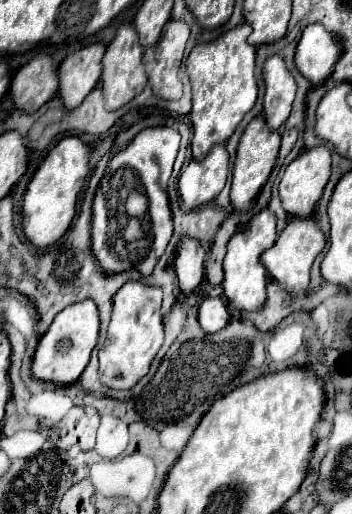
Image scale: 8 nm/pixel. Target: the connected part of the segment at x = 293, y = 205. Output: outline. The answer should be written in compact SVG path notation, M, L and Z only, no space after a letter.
M324 146L304 150L286 166L280 182L284 210L296 218L310 218L330 180L330 152Z

